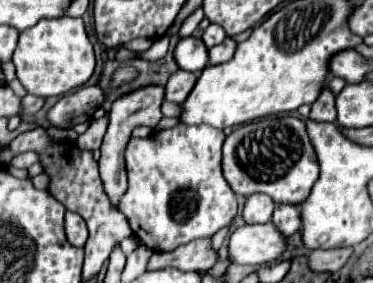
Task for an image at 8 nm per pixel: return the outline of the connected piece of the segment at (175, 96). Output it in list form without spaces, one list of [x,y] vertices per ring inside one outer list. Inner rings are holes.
[[[178,69],[176,73],[172,73],[166,83],[166,99],[172,103],[182,103],[188,97],[188,93],[192,91],[196,79],[198,79],[198,75],[190,73],[190,71]]]

